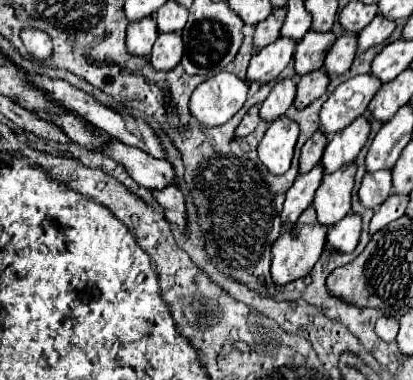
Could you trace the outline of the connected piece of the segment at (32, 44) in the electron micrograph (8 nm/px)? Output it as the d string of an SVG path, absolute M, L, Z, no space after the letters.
M28 29L20 37L22 37L22 43L24 43L28 55L34 57L36 61L46 63L52 57L52 41L48 39L48 35L44 35L44 31Z

